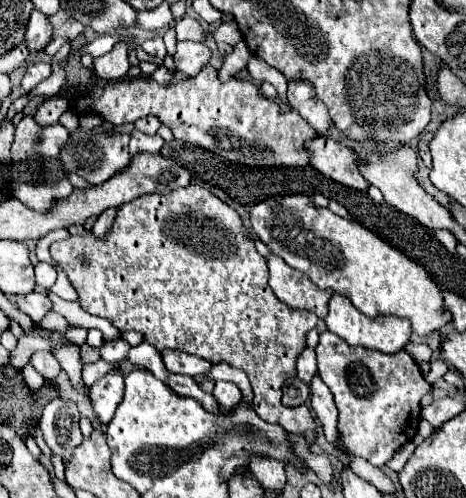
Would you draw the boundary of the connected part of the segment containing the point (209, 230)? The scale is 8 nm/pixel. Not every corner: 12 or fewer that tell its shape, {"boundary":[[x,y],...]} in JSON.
{"boundary":[[199,185],[119,207],[49,253],[87,313],[243,369],[255,413],[281,388],[319,317],[267,283]]}

